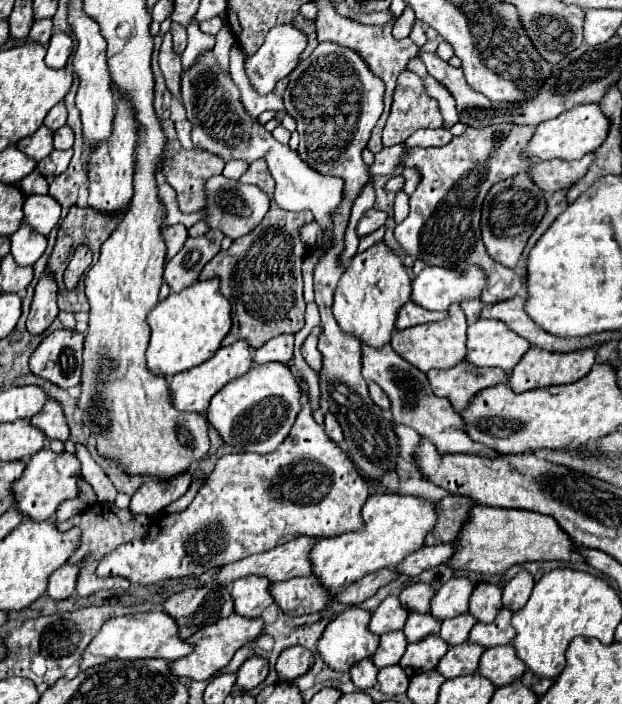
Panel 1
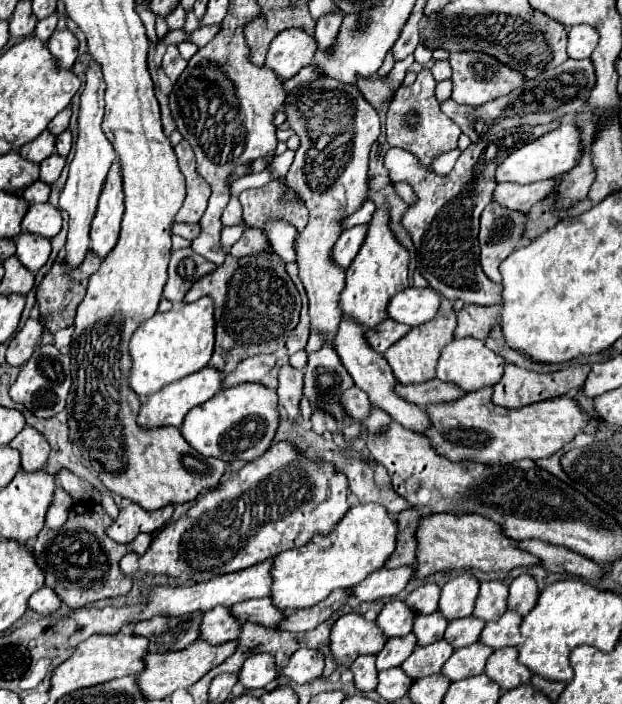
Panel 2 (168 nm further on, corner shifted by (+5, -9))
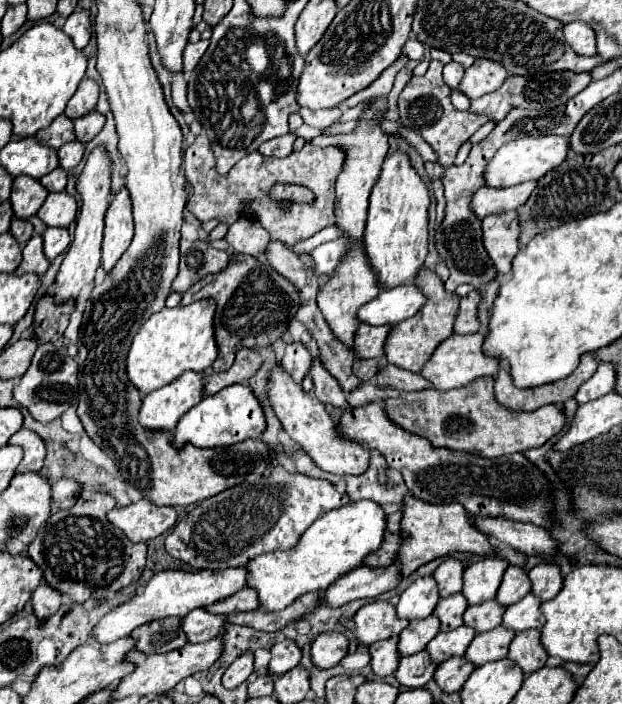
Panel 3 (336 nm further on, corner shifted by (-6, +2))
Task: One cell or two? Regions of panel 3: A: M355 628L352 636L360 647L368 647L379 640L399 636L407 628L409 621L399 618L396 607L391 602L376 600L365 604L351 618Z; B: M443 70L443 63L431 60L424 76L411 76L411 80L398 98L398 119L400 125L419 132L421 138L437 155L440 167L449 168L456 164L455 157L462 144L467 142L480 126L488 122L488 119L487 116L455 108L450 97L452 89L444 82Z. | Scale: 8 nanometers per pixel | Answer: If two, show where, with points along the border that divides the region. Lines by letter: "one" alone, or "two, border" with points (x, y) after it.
A: one
B: one

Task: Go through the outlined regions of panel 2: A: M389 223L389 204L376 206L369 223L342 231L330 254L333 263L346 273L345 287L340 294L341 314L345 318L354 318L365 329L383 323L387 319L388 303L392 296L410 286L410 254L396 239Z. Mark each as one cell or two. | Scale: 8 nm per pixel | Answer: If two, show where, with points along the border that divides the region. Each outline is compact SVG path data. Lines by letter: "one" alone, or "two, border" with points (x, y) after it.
A: two, border (367, 223), (363, 241), (347, 270)

